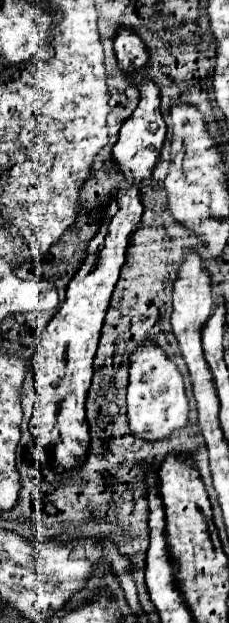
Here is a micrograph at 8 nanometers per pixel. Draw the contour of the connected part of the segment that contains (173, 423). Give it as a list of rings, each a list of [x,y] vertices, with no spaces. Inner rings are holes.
[[[151,339],[143,341],[131,355],[129,367],[129,387],[127,387],[127,417],[129,427],[139,439],[161,439],[181,429],[187,423],[187,397],[183,387],[183,377],[167,353]]]

